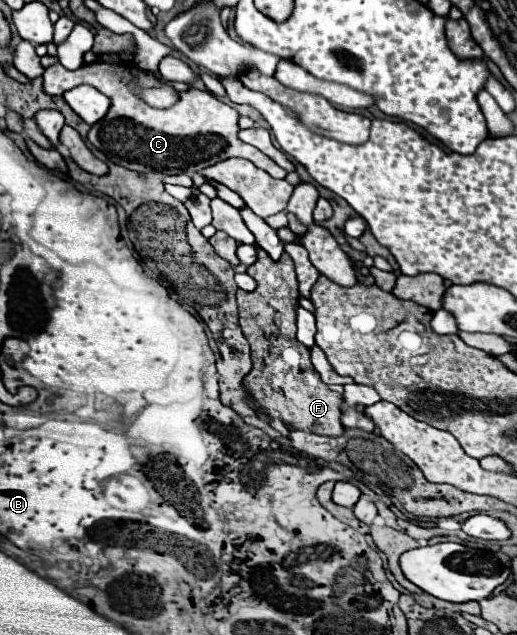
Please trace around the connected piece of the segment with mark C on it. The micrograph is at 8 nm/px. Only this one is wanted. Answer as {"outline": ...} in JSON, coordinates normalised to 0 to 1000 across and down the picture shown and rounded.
{"outline":[[[184,96],[172,102],[157,102],[145,112],[133,112],[118,99],[106,99],[83,115],[83,143],[97,151],[122,150],[157,131],[180,134],[215,156],[215,172],[207,184],[176,200],[172,222],[180,225],[184,235],[199,238],[211,254],[234,263],[246,263],[265,272],[342,269],[369,276],[373,269],[435,254],[443,247],[466,247],[485,254],[493,263],[516,269],[532,282],[551,282],[555,276],[555,269],[544,266],[536,257],[528,257],[516,244],[505,244],[505,238],[497,238],[489,228],[470,225],[458,216],[462,178],[427,156],[412,153],[404,143],[366,137],[362,143],[346,146],[346,156],[335,169],[300,172],[288,169],[257,143],[257,137],[250,137],[250,131],[265,131],[265,137],[304,137],[304,124],[296,124],[280,112],[269,112],[261,121],[257,112],[250,112],[250,99],[238,96],[230,99]]]}

